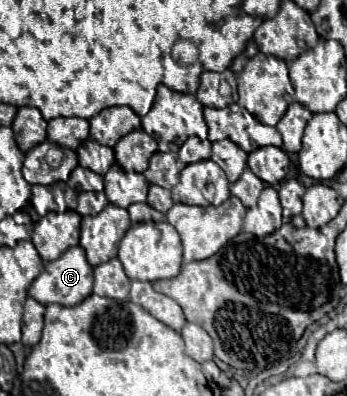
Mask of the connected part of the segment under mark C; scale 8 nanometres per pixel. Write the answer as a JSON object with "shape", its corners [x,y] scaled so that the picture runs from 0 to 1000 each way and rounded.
{"shape":[[[205,624],[170,654],[130,664],[124,689],[84,725],[84,745],[101,760],[112,760],[118,770],[164,765],[164,770],[187,770],[187,775],[210,775],[210,770],[233,765],[245,750],[262,745],[262,735],[268,735],[268,674],[251,664],[245,634],[233,624]]]}

